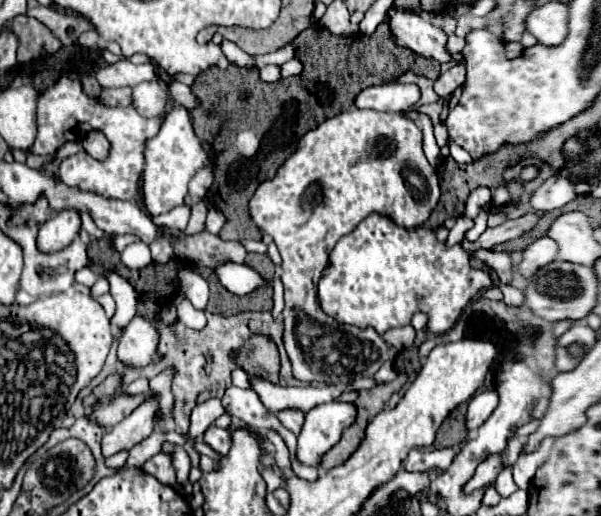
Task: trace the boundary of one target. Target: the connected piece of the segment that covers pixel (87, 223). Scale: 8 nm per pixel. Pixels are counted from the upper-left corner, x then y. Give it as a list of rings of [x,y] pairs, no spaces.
[[[82,213],[82,229],[88,233],[88,235],[92,235],[92,237],[96,237],[96,239],[102,239],[106,233],[102,233],[96,225],[94,225],[94,221],[92,221],[92,217],[88,215],[88,213]]]

